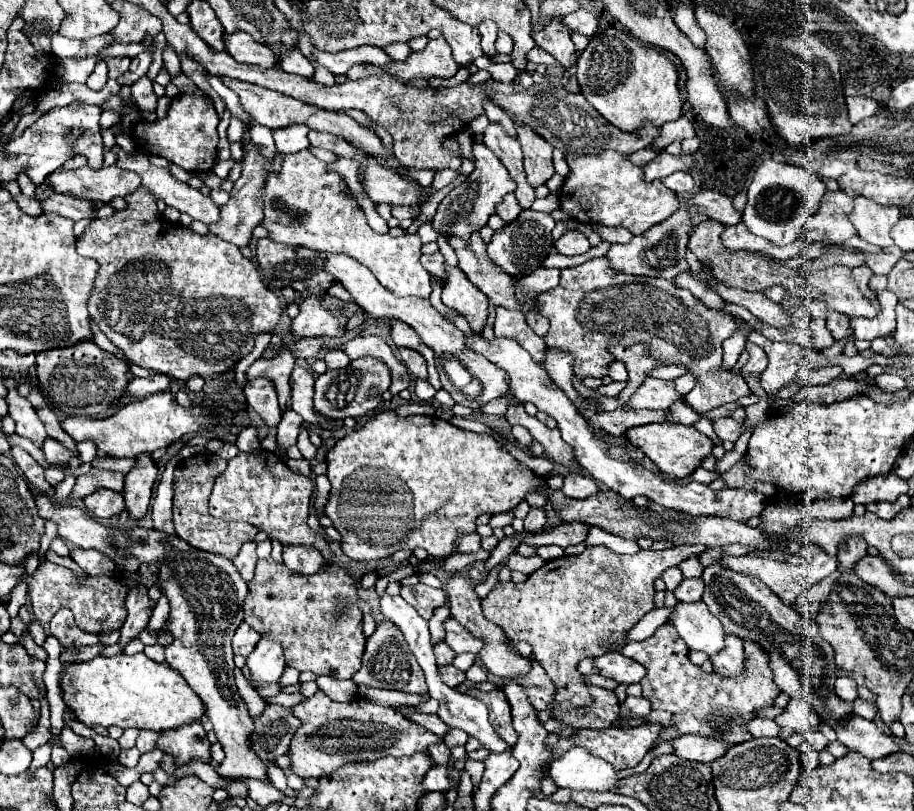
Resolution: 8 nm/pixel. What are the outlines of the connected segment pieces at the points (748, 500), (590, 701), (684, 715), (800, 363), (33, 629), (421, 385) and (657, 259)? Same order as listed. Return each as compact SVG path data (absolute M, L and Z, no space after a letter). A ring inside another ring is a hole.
M472 333L472 337L466 337L468 347L480 355L484 355L490 363L494 363L496 367L504 369L508 379L510 379L510 387L512 393L516 395L516 399L520 399L522 403L530 401L538 407L538 411L544 411L548 415L552 415L558 421L558 429L562 433L562 439L566 443L570 443L576 451L576 459L578 463L596 479L600 481L604 487L620 493L624 499L634 499L638 495L644 495L646 499L668 507L668 509L676 509L688 515L712 515L712 517L726 517L726 519L734 519L738 523L746 523L748 519L756 517L762 513L766 497L756 493L756 491L742 491L742 489L722 489L722 491L712 491L708 485L690 481L686 485L678 485L672 483L670 479L658 477L652 471L644 469L642 465L632 465L620 459L612 459L606 451L606 445L598 439L594 439L594 433L590 431L590 427L586 427L586 421L582 419L582 415L578 415L578 411L574 411L574 403L570 403L570 399L566 399L566 395L562 395L562 389L554 387L554 383L550 383L550 377L546 373L546 369L542 365L536 365L532 361L532 357L528 355L526 349L522 349L516 341L512 339L498 339L494 337L492 341L486 341L480 333Z
M680 545L670 547L662 551L640 551L636 555L618 555L610 551L608 547L592 547L586 549L580 555L574 557L560 557L554 561L548 561L542 569L534 571L524 583L500 583L496 581L492 593L488 593L486 599L482 599L484 617L492 623L496 623L504 635L510 641L526 641L534 649L534 659L544 667L544 671L550 675L556 693L554 703L550 703L552 717L556 721L566 723L572 729L608 729L612 727L614 719L620 717L620 705L616 701L616 693L604 687L586 685L582 681L582 675L576 671L578 661L592 655L602 655L608 645L612 649L620 649L624 643L622 639L626 633L648 613L654 609L654 581L670 567L680 565L682 561L690 557L700 557L708 547L698 545ZM584 707L586 713L578 713L578 709Z
M664 623L650 639L628 643L620 649L622 655L628 655L646 669L646 677L640 681L642 697L650 701L652 709L662 709L672 715L672 725L660 731L656 745L686 733L710 739L726 739L730 745L738 745L752 737L746 723L756 717L756 711L772 707L774 699L780 695L780 689L774 683L766 651L752 641L746 641L744 649L746 671L744 675L734 678L716 672L705 673L693 665L688 659L688 647L674 631L672 623Z
M756 331L748 335L748 341L762 347L768 355L768 367L760 377L760 383L768 395L776 395L778 389L782 389L792 379L796 379L800 369L826 367L832 363L830 359L824 359L820 353L804 349L796 343L770 341L762 333L756 333Z
M32 621L26 629L28 629L28 633L32 635L32 639L36 641L36 645L42 647L44 641L46 641L46 631L44 631L44 627L42 627L38 621Z
M422 379L416 381L414 391L416 391L416 395L418 395L422 401L430 401L430 399L436 395L436 389L434 389L428 381L422 381Z
M680 207L664 223L650 227L646 233L642 233L638 237L632 237L630 243L612 245L606 253L610 267L614 267L614 271L618 271L618 273L628 273L628 275L674 279L674 275L688 271L688 263L686 263L684 255L686 255L686 243L688 243L690 229L692 229L692 223L690 223L690 215L688 215L688 207Z

